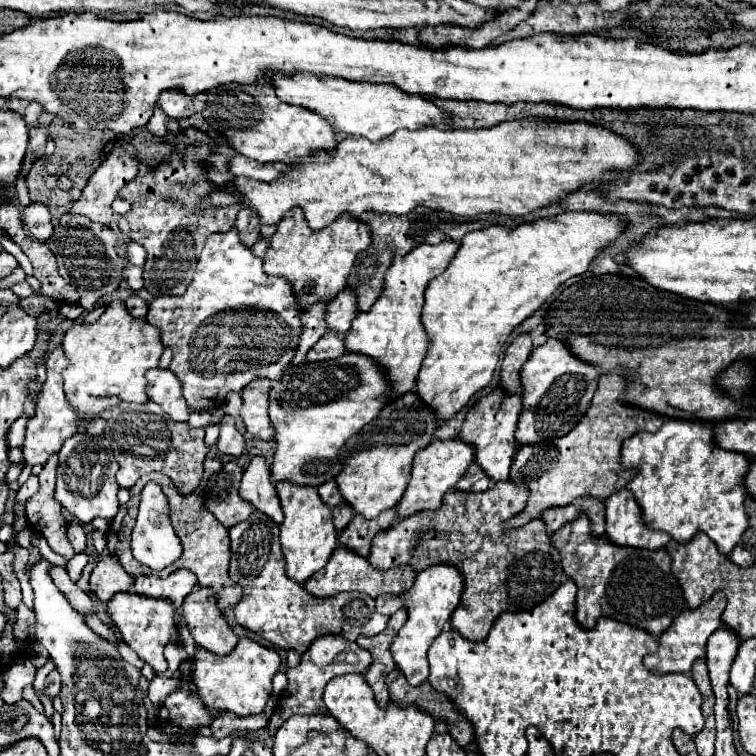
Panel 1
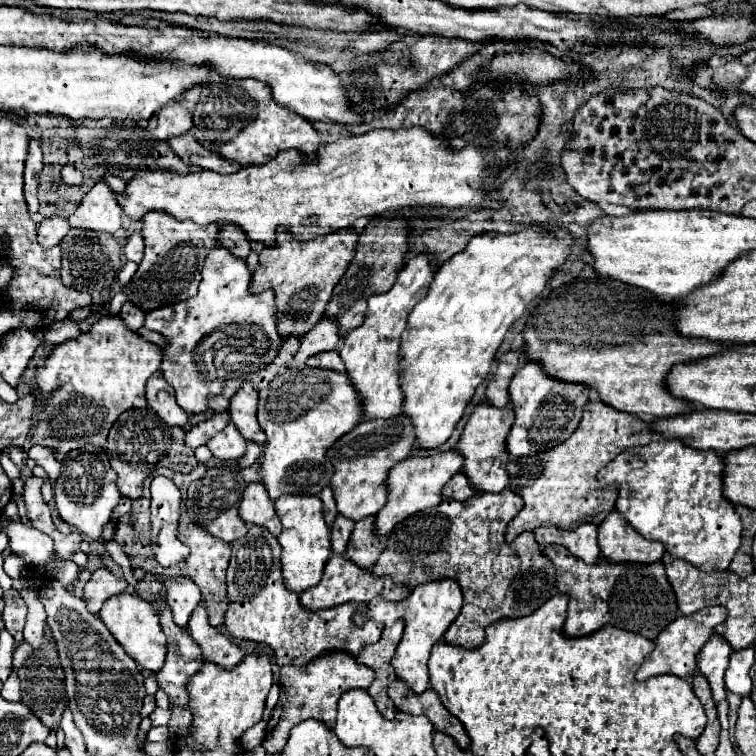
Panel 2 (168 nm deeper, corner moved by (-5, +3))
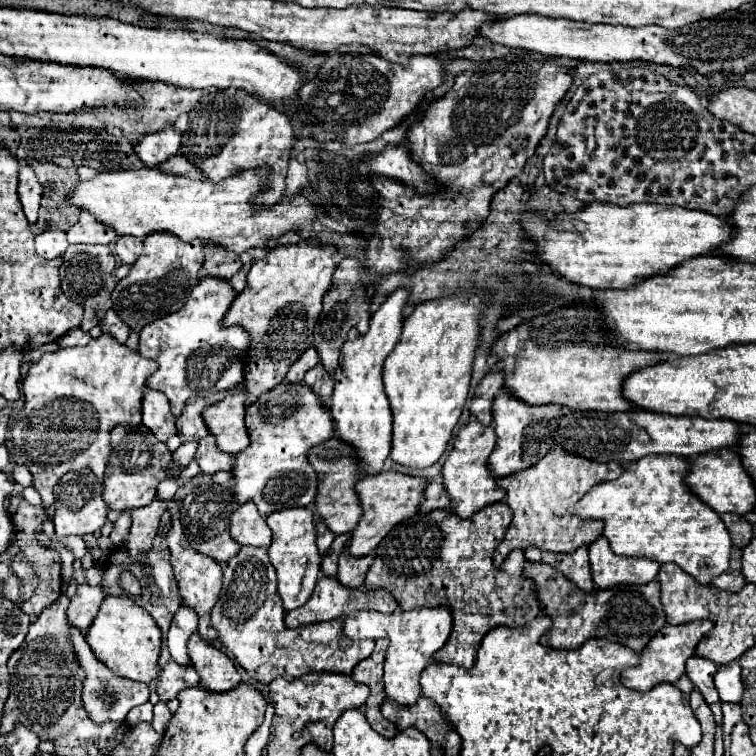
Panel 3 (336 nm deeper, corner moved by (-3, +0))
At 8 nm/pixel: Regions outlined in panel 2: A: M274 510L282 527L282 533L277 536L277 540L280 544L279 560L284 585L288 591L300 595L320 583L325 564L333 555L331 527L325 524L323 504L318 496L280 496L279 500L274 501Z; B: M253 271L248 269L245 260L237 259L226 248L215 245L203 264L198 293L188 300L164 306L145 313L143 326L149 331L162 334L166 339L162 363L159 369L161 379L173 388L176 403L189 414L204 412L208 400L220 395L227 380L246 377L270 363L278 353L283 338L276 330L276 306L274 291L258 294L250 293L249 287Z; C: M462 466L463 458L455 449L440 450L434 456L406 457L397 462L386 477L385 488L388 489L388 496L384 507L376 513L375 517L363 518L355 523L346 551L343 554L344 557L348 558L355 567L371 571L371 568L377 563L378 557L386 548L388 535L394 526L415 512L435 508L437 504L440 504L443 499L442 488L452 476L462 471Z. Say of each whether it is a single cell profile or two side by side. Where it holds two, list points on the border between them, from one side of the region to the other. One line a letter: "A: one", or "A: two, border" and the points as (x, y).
A: one
B: one
C: two, border (375, 517), (373, 520), (373, 530), (378, 535), (387, 536)

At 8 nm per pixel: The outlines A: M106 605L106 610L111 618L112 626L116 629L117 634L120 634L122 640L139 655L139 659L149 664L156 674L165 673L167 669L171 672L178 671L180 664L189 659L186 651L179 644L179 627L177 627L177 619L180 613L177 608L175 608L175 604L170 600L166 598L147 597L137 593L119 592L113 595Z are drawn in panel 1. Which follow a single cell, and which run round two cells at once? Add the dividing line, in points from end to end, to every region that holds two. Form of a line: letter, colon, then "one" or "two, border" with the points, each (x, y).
A: two, border (179, 645), (172, 639), (162, 650), (167, 668)

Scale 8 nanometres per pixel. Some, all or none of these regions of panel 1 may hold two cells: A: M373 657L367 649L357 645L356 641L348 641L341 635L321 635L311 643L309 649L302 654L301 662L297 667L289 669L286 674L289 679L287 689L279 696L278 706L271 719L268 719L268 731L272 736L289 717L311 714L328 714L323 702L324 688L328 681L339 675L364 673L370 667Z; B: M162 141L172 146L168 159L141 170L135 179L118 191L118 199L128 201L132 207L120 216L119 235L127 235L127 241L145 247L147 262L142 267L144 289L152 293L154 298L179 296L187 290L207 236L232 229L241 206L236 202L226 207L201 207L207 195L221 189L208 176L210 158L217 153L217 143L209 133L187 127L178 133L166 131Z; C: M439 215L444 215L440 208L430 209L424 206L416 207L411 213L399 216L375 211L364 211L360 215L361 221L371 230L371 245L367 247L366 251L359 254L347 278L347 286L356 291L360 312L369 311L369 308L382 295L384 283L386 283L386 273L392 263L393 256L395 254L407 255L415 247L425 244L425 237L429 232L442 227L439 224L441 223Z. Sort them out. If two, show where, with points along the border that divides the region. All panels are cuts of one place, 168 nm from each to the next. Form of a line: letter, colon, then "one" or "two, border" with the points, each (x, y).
A: one
B: one
C: one

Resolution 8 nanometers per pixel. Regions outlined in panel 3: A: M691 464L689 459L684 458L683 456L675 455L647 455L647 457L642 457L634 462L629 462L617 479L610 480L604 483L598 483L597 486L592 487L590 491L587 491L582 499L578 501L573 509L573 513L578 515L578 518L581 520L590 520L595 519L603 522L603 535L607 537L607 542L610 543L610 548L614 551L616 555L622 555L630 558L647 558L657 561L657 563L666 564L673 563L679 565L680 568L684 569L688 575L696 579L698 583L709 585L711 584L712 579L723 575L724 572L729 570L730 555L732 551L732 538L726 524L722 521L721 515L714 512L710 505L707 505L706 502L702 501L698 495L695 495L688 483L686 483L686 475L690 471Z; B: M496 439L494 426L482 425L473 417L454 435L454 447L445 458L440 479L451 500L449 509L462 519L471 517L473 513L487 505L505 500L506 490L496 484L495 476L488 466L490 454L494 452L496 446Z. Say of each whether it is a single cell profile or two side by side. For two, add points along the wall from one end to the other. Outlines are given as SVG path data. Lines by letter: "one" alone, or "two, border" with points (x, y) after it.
A: one
B: one

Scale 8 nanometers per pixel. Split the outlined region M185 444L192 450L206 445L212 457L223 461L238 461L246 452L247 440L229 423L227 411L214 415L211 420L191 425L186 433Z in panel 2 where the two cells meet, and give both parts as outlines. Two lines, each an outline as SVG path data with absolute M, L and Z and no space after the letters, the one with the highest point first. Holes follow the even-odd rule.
M224 411L219 415L214 415L211 420L191 425L183 441L188 446L188 449L196 450L196 448L207 444L208 440L212 439L217 432L228 424L229 415L227 411Z
M229 423L205 445L209 452L212 452L212 457L218 459L220 463L228 460L237 462L246 452L246 441L240 432L237 432L237 428Z

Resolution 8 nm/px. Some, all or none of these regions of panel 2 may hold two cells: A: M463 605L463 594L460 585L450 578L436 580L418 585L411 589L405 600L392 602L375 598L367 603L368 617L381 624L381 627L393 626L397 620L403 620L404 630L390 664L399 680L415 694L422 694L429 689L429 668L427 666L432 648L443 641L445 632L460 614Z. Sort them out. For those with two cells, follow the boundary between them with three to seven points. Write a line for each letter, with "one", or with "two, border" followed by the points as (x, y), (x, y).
A: one

